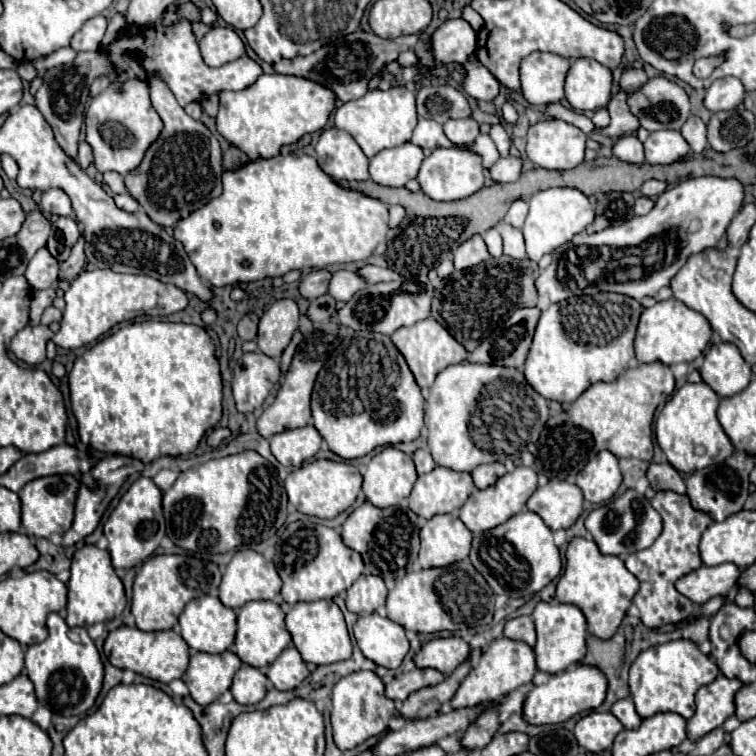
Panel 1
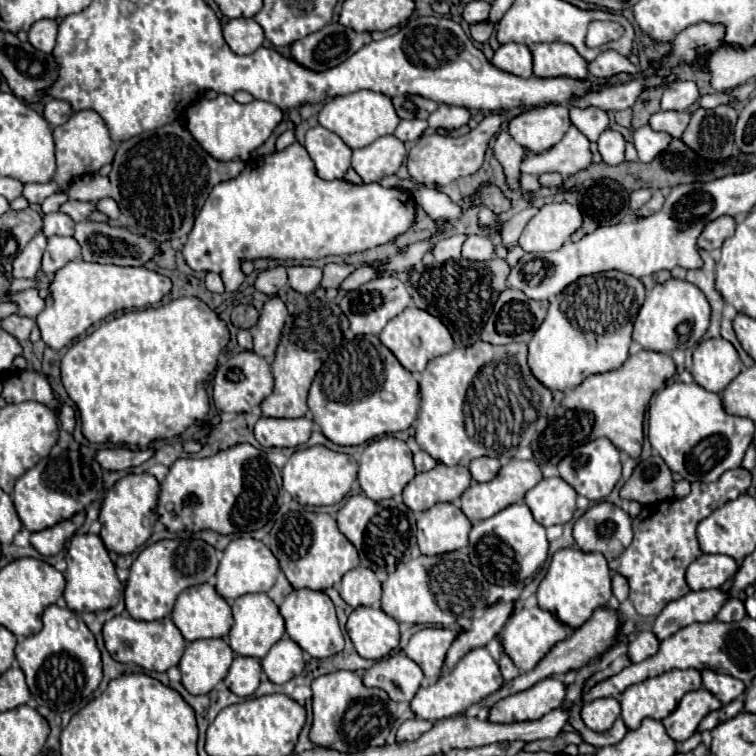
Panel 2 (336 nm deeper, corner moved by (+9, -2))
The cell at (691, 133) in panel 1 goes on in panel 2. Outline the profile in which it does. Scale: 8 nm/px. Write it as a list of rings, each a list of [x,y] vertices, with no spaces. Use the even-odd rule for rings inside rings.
[[[658,112],[650,118],[652,130],[666,132],[672,138],[680,138],[690,122],[690,112]]]

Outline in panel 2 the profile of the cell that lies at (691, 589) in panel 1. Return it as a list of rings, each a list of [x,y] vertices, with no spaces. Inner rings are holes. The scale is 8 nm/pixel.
[[[702,554],[686,570],[690,590],[722,588],[738,570],[736,560],[722,554]]]

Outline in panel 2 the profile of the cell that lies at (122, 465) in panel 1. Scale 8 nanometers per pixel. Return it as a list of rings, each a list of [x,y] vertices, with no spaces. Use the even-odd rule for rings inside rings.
[[[78,512],[76,516],[62,520],[54,528],[46,528],[44,532],[34,532],[30,536],[30,542],[42,556],[54,556],[66,546],[68,538],[84,524],[84,520],[86,520],[86,514]]]

